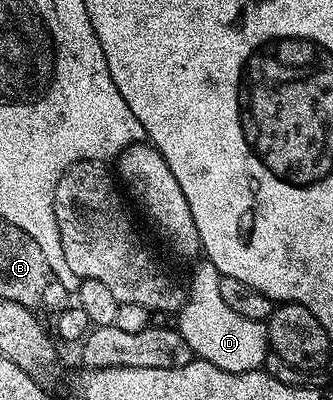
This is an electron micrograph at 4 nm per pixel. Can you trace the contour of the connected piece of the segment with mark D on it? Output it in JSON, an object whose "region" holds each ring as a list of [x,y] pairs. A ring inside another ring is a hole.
{"region":[[[202,258],[197,261],[188,284],[188,299],[184,305],[186,328],[184,335],[191,353],[199,360],[212,362],[225,372],[257,372],[263,367],[266,352],[271,351],[266,324],[261,320],[249,320],[244,314],[236,314],[224,297],[220,295],[220,273],[212,262]]]}

